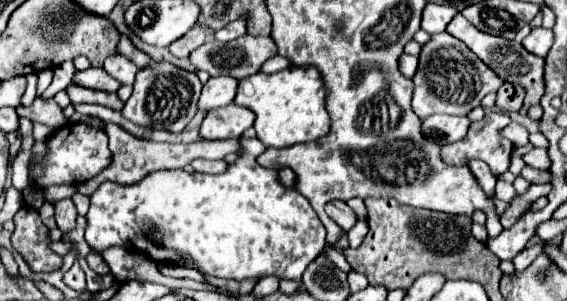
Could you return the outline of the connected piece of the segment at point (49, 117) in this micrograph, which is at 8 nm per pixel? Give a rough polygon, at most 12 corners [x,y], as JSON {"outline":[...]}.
{"outline":[[36,97],[16,113],[58,129],[66,123],[54,99]]}

